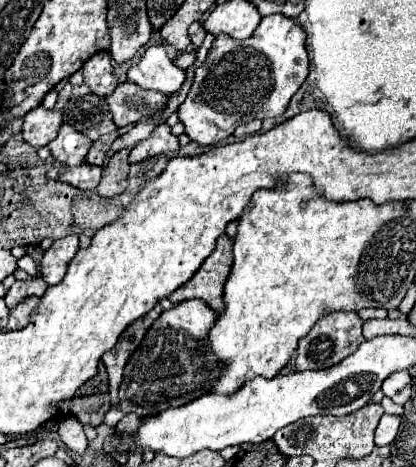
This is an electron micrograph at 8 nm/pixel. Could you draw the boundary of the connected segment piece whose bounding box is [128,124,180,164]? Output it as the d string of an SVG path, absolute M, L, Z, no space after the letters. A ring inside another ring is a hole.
M160 124L150 138L146 138L144 142L140 142L138 146L134 146L130 150L130 164L134 162L140 162L144 158L152 158L152 156L160 156L160 154L166 154L166 152L174 152L178 150L180 144L178 144L178 138L170 132L170 126L168 124Z

